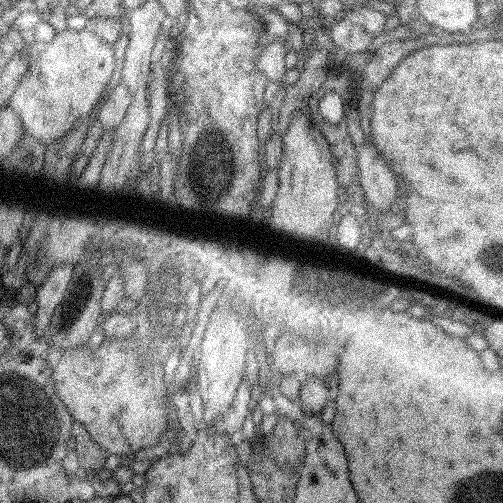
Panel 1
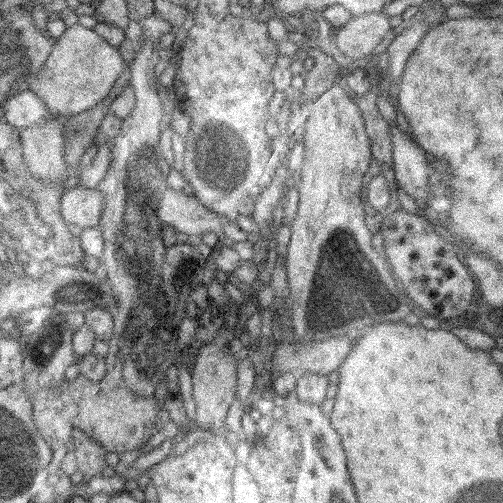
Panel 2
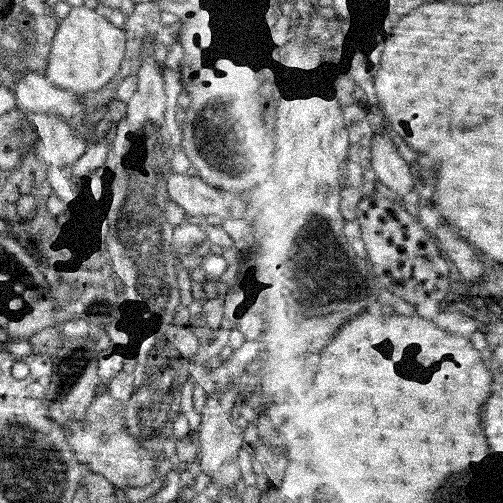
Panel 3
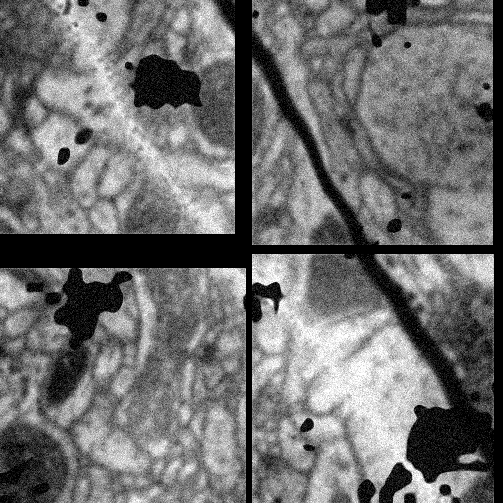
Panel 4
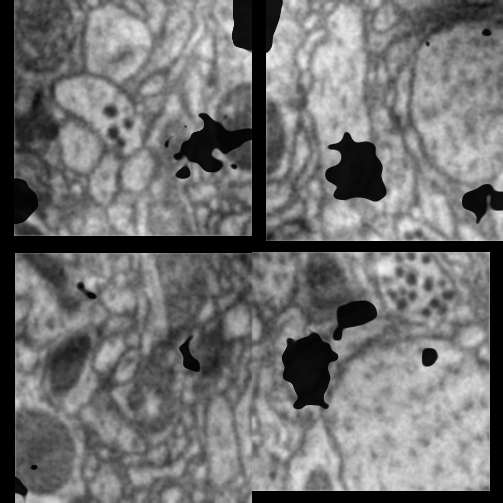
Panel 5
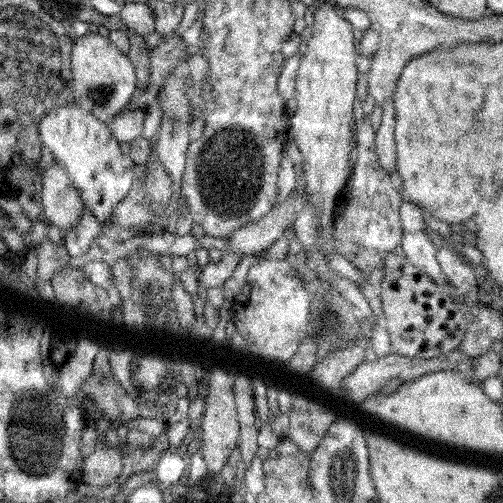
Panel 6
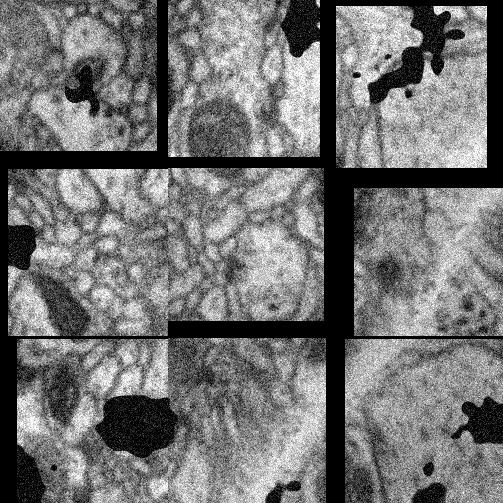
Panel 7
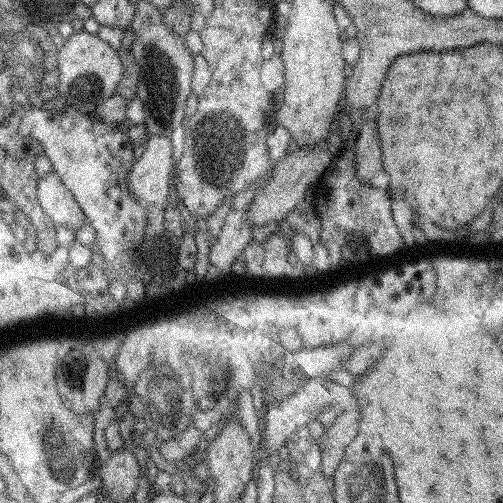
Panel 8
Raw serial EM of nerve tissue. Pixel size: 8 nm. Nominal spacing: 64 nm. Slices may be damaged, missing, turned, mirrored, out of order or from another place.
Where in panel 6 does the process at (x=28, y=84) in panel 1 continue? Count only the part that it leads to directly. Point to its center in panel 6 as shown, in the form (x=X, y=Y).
(x=103, y=79)

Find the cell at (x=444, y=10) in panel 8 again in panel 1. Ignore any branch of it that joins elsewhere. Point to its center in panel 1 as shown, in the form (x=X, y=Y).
(x=450, y=5)

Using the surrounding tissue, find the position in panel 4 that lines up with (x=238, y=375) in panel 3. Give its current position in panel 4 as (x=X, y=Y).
(x=258, y=386)

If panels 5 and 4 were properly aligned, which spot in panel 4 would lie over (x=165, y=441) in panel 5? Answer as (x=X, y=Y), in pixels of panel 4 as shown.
(x=165, y=458)

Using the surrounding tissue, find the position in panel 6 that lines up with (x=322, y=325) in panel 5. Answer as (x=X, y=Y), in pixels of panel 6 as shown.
(x=325, y=369)

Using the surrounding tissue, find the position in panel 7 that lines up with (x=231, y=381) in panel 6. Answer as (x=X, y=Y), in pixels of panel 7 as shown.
(x=203, y=429)

